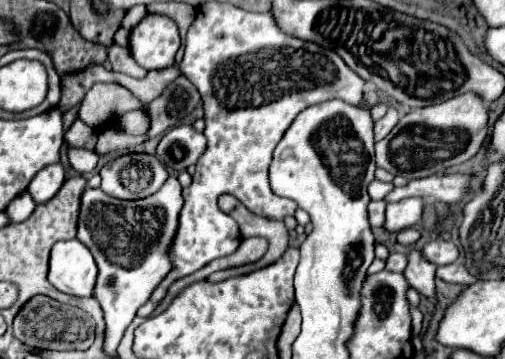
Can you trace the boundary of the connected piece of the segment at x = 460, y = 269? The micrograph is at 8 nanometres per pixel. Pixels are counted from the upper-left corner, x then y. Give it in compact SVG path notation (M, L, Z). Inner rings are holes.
M448 264L448 266L440 266L436 272L438 278L442 278L444 282L456 282L456 284L472 284L476 282L476 278L472 274L468 274L468 270L462 264Z

